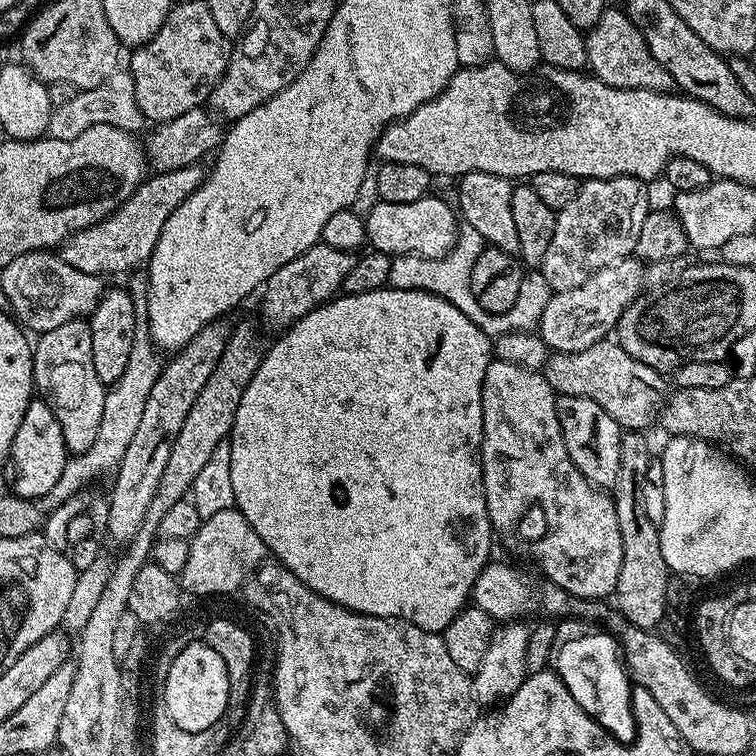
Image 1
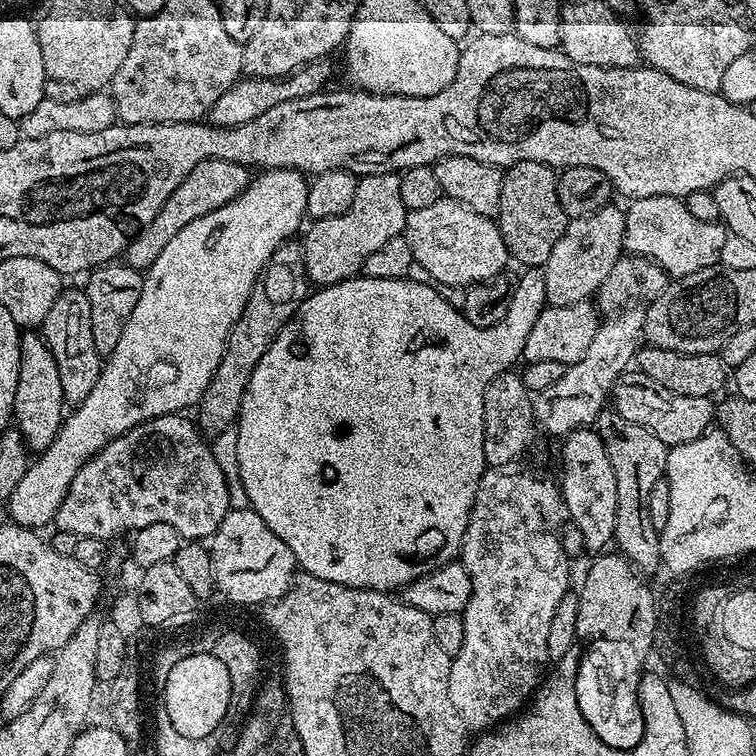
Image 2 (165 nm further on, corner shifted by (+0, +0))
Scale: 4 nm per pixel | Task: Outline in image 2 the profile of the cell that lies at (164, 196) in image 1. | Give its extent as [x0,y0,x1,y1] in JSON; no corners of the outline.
[122,160,250,270]

